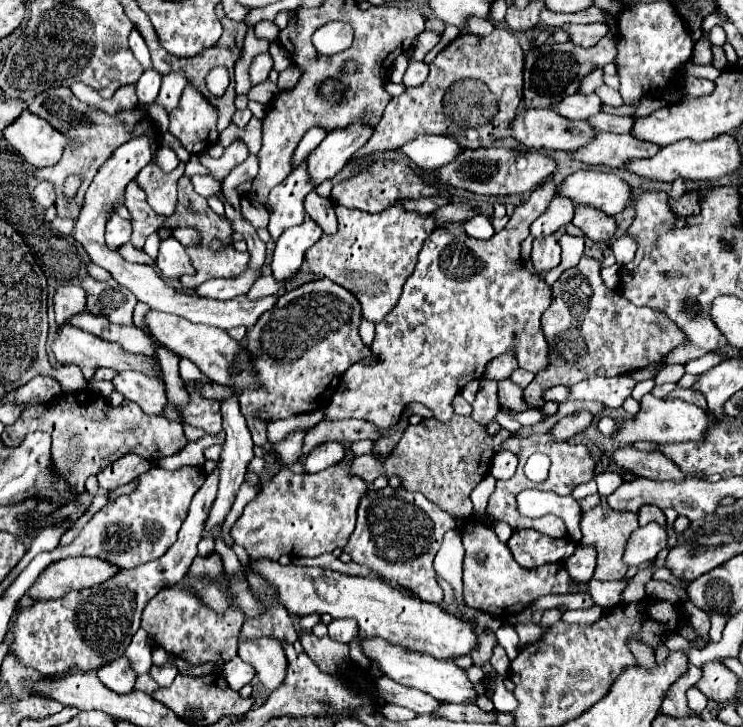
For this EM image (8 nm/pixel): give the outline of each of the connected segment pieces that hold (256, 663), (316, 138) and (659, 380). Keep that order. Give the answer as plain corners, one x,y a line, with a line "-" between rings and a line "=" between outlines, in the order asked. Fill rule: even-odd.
261,637
257,641
239,643
237,655
255,669
257,681
265,687
265,691
273,691
283,683
287,673
287,657
279,641
=
315,127
315,129
309,129
307,133
305,133
305,137
301,139
301,143
299,143
299,147
295,149
295,155
293,155
293,165
297,167
297,165
301,165
305,159
307,159
307,155
325,139
325,135
327,135
327,131
323,129
323,127
=
667,365
663,367
657,377
655,377
655,383
657,385
663,385
663,383
677,383
685,373
685,365

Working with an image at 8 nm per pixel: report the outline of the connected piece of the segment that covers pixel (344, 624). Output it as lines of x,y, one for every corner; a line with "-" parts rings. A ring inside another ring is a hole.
333,619
329,623
329,637
339,643
349,643
357,637
357,623
351,619

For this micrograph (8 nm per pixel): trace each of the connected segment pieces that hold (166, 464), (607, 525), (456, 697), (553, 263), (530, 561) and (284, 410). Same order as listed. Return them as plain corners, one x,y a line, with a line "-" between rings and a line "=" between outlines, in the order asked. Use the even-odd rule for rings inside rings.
224,431
218,435
209,435
209,433
207,433
205,434
205,437
187,443
187,447
181,449
177,455
171,455
171,457
163,457
163,459
159,459
157,465
163,467
163,469
169,469
169,471
175,471
175,469
181,469
181,467
203,465
203,463
205,463
205,455
203,455
203,451
205,451
207,447
211,447
211,445
223,444
224,441
=
601,501
597,507
593,507
589,511
583,511
583,515
581,515
581,531
583,531
581,545
593,545
597,551
594,579
615,581
620,580
627,573
629,565
625,565
625,561
623,561
623,553
625,553
625,545
627,545
631,531
635,531
637,527
639,527
637,513
613,511
605,501
=
363,639
363,651
367,653
367,657
371,661
377,661
381,671
385,675
389,675
391,679
395,679
397,683
405,685
405,687
415,687
419,691
429,693
431,697
439,699
439,701
447,701
447,703
477,703
477,691
473,687
473,683
467,679
467,673
457,667
453,661
439,661
433,659
431,655
417,655
413,651
405,651
403,647
391,645
383,639
=
555,235
537,237
533,241
531,261
539,273
545,273
545,271
557,267
561,263
561,247
557,243
557,237
=
519,529
507,541
515,561
525,569
537,569
545,563
551,563
551,553
569,553
575,551
575,541
569,537
551,539
533,529
=
317,279
281,295
273,311
261,315
261,319
247,329
245,343
255,357
261,387
244,389
239,395
239,405
255,445
267,443
269,425
269,421
257,419
257,413
269,413
271,421
277,421
323,409
335,395
339,377
359,359
371,357
369,347
365,347
359,337
361,319
361,303
351,291
329,279
-
287,317
291,317
291,325
287,325

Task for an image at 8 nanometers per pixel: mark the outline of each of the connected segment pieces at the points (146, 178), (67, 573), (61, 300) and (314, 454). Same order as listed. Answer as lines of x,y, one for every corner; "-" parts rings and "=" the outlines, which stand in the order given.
180,162
175,171
163,173
155,163
143,167
143,173
137,175
139,187
147,193
147,203
157,213
173,213
177,203
177,181
184,176
185,163
=
69,557
69,559
61,559
51,563
35,581
33,587
29,587
29,595
33,599
61,599
65,597
71,589
73,591
81,591
87,587
95,587
105,583
107,579
115,577
121,569
105,559
97,559
97,557
=
69,285
69,287
59,287
53,299
55,315
57,315
57,327
63,329
69,325
69,319
83,313
87,309
87,295
81,287
=
321,443
321,445
317,445
303,459
305,473
317,473
317,471
323,471
325,467
331,467
333,463
343,459
343,455
345,455
343,451
345,451
345,445
341,445
341,443

